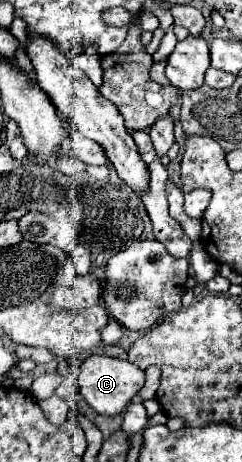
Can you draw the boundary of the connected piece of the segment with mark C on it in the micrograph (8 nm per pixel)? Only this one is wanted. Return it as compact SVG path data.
M91 354L87 360L81 364L81 374L79 374L79 390L85 398L85 402L99 414L115 416L125 410L129 400L139 392L139 388L145 384L145 372L133 366L127 360L117 360L109 358L103 354Z

